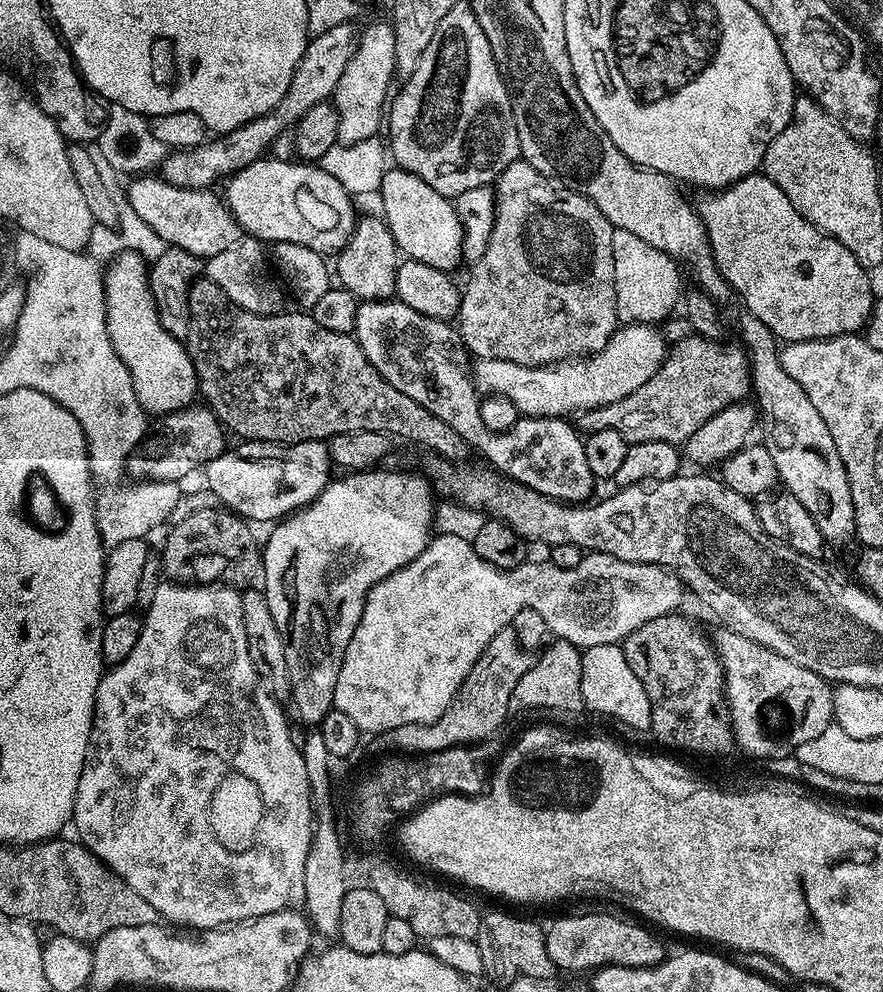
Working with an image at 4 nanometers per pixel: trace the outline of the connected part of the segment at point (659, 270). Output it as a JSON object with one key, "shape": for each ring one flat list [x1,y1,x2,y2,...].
{"shape":[[617,228,614,231,614,290,616,291,616,319,621,325,626,324,651,324,655,325,656,320,664,320,672,311,676,308,676,303,681,303,682,292,680,296,680,276,676,270,678,269,677,261,673,260,672,257,667,256,660,248,655,248,650,242,646,242,642,238,638,238,638,234,632,234,630,230,622,230]]}

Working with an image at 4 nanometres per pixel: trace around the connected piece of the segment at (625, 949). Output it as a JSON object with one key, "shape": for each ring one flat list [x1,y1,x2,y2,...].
{"shape":[[584,912,581,916,564,916,546,928,546,952,560,972,591,973,605,964,627,968,652,968,666,958,664,944,643,923,631,924,608,912]]}

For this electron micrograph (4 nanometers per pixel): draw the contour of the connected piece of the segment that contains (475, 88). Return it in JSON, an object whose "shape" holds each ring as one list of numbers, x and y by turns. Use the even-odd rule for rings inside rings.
{"shape":[[458,2,450,10,450,14,446,14,446,18,442,18,434,38,430,38,430,46,426,46,426,54,422,54,422,58,418,58,418,66,414,66,414,74,406,77,401,84,404,85,401,86,400,93,397,96,395,93,394,99,386,112,386,128,392,131,391,159,393,161,396,159,395,163,403,168,405,172,414,174,418,178,422,178,422,182,434,186,434,190,438,190,438,194,454,198,466,190,474,190,475,188,491,185,496,177,504,173,506,166,510,166,514,161,521,159,518,130,514,122,514,114,512,113,512,93,508,90,508,81,504,79,504,73,496,65,496,59,490,50,490,42,478,22,476,12,470,5]]}

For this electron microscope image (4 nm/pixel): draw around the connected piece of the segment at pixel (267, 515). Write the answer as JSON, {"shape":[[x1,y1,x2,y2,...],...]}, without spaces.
{"shape":[[249,440,237,445,237,448,229,447,218,458,210,461,203,469,202,475,208,479,209,490,221,500,217,501,225,509,239,514,248,522,257,520,279,522,291,516,293,512,299,512,316,499,334,472,327,443,323,440,307,440,301,444,267,444,261,440]]}

